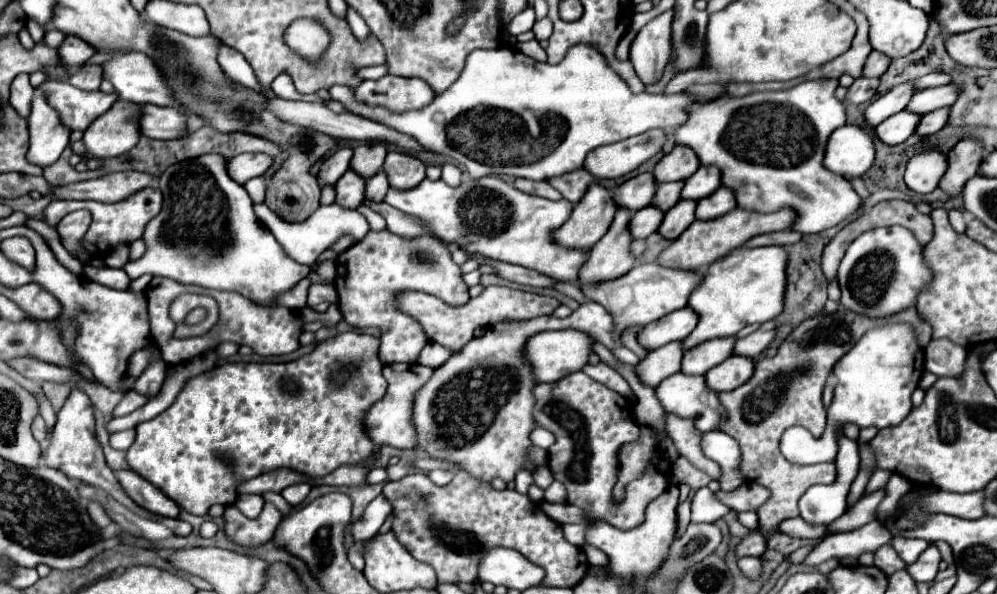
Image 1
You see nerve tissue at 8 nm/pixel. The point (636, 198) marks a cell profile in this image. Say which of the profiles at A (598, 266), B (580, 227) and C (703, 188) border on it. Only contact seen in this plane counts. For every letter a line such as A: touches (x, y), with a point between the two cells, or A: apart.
A: touches (627, 207)
B: touches (615, 199)
C: apart

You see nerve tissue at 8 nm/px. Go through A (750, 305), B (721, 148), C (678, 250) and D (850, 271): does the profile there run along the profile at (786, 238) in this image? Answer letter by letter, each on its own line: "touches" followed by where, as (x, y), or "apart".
A: touches (763, 246)
B: touches (798, 231)
C: touches (767, 232)
D: apart

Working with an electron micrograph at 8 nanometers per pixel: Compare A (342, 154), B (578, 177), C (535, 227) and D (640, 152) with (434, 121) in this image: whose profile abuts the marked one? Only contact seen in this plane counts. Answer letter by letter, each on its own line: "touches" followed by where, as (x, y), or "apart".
A: apart
B: touches (564, 173)
C: touches (486, 175)
D: touches (626, 139)

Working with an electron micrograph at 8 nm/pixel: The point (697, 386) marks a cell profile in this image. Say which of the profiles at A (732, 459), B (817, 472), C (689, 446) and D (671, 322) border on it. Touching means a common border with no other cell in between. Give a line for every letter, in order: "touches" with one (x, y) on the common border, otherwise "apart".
A: touches (711, 430)
B: touches (724, 408)
C: touches (686, 417)
D: apart

